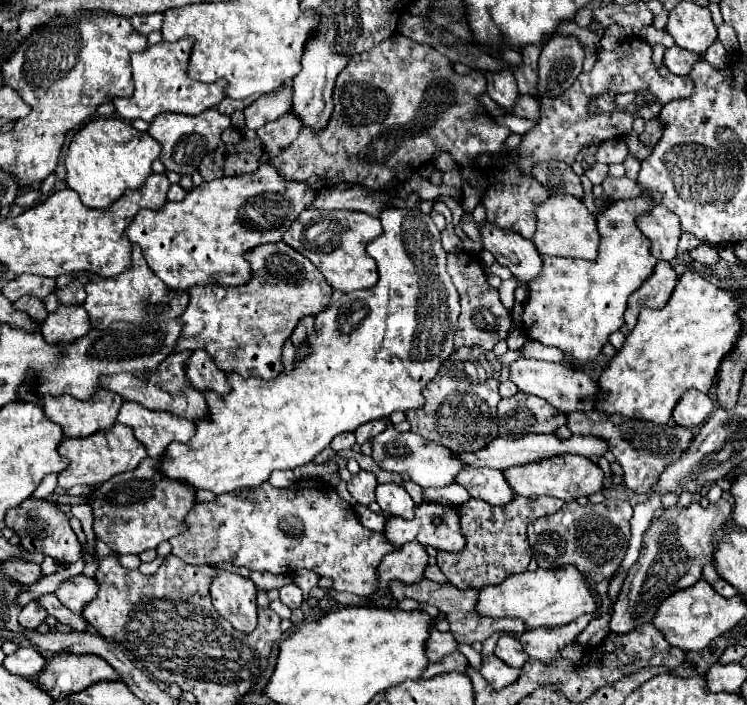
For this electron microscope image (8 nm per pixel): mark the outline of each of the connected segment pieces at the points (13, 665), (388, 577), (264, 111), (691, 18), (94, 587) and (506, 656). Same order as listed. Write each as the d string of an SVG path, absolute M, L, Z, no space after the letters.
M18 648L16 654L4 658L4 668L10 670L10 674L22 676L22 678L32 678L36 676L46 664L46 658L40 656L34 648Z
M408 542L398 550L386 554L378 566L376 596L390 596L390 582L400 580L404 584L416 584L424 578L428 554L422 544Z
M286 88L284 92L272 96L260 96L244 110L246 128L250 130L262 128L264 124L280 118L290 106L292 106L292 88Z
M680 2L668 16L666 30L680 48L692 50L700 56L716 40L716 28L712 24L710 10L694 2Z
M78 574L72 580L62 582L56 590L56 596L74 614L82 614L84 606L96 598L98 590L100 590L100 584L94 578Z
M504 634L498 644L496 644L496 650L494 650L494 656L498 656L504 664L508 666L524 666L524 662L528 660L528 654L522 650L522 644L510 636L510 634Z

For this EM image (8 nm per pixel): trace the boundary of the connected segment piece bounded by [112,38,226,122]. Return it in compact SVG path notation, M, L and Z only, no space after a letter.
M184 38L178 42L160 42L154 46L148 46L148 50L140 53L132 53L131 67L134 82L134 94L130 98L112 98L112 104L116 112L126 120L142 118L146 122L152 122L152 118L160 112L180 112L180 114L200 114L206 108L216 106L226 94L226 80L216 80L212 84L204 84L198 80L192 80L186 74L186 64L190 58L190 46L192 38Z

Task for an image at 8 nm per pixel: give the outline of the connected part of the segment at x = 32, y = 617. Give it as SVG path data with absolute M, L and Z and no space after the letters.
M30 602L28 606L24 606L22 614L26 618L26 626L24 628L32 628L32 630L38 628L44 622L44 618L48 616L44 610L40 610L40 606L36 602Z

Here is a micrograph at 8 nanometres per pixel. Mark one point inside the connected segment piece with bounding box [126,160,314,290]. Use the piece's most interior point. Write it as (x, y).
(203, 238)

